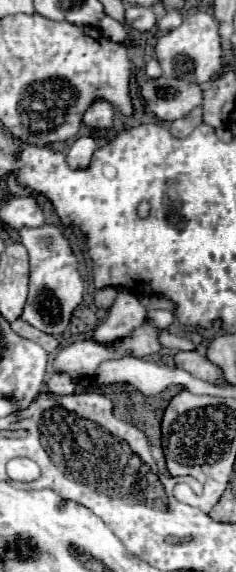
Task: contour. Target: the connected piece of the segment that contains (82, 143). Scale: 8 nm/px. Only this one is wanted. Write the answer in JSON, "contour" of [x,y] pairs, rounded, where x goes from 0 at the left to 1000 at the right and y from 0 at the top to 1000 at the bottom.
{"contour":[[[335,240],[284,264],[284,288],[301,295],[369,295],[403,260],[411,260],[411,250],[394,240]]]}

